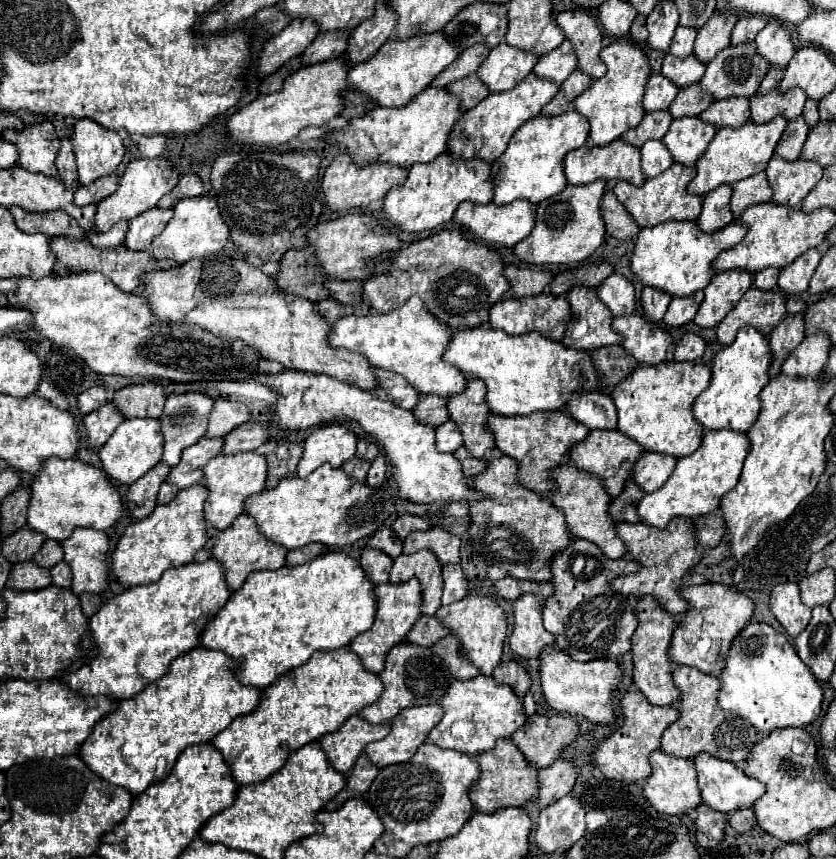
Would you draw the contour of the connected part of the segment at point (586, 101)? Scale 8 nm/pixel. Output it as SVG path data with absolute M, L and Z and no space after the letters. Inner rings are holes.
M629 39L615 41L601 51L601 59L607 65L607 75L595 79L589 91L583 91L575 101L575 109L589 119L591 135L589 143L593 145L609 145L611 141L619 139L625 131L637 127L645 115L643 109L643 95L645 85L651 75L649 57L637 43L629 43Z

